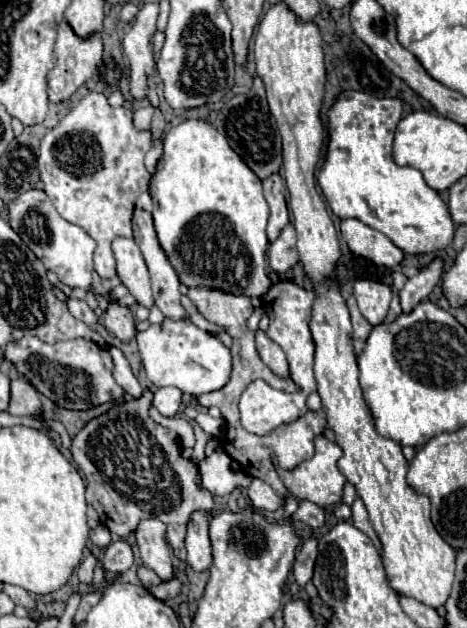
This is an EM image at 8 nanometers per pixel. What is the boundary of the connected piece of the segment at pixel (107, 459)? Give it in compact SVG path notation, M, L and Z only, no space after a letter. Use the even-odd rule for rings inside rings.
M143 390L139 398L127 398L123 404L109 408L105 414L87 422L71 442L71 454L77 466L83 470L87 478L87 502L97 510L101 524L105 524L113 534L127 536L133 532L141 518L159 518L167 524L167 542L173 548L173 554L179 560L185 560L185 530L189 516L195 510L211 512L213 494L199 486L197 482L197 464L193 460L183 458L181 444L175 432L155 424L149 416L153 392Z

